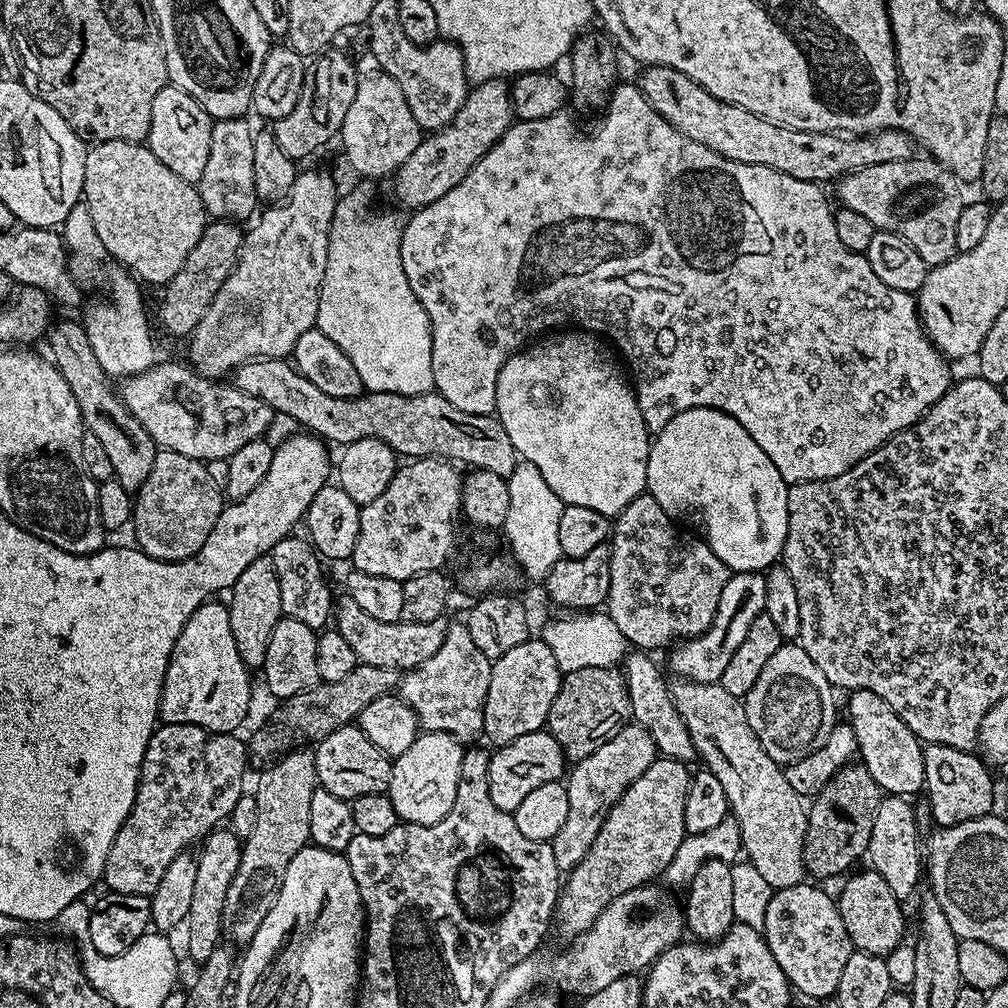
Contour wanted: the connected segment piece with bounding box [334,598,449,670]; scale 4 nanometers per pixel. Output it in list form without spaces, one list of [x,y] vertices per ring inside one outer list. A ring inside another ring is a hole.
[[[344,598],[334,608],[334,628],[342,634],[350,644],[359,663],[370,666],[386,666],[397,670],[416,668],[426,658],[431,658],[446,642],[449,621],[444,616],[434,618],[434,622],[414,622],[405,619],[403,622],[378,622],[378,618],[370,618],[358,602]]]

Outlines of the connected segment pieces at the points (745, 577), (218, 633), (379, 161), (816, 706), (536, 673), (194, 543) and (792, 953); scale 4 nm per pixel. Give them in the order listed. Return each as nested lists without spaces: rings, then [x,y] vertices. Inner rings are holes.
[[[737,572],[729,575],[712,625],[701,636],[679,641],[667,653],[668,664],[677,672],[677,677],[680,680],[691,680],[694,684],[714,684],[720,681],[722,670],[726,670],[730,658],[734,658],[734,650],[738,650],[738,646],[746,642],[750,622],[754,622],[754,618],[765,611],[766,596],[767,579],[764,572]]]
[[[205,602],[186,622],[172,651],[160,699],[160,720],[165,724],[197,724],[209,732],[237,731],[252,704],[250,669],[238,654],[230,630],[227,603]]]
[[[383,74],[376,76],[364,76],[360,85],[356,88],[354,102],[350,102],[350,110],[346,110],[346,122],[342,122],[339,143],[344,143],[344,156],[348,164],[360,175],[360,178],[372,178],[368,176],[391,177],[406,162],[408,153],[418,150],[422,139],[422,130],[418,122],[414,122],[414,114],[410,114],[410,106],[406,106],[406,98],[402,94],[402,86],[394,82],[394,78]]]
[[[784,642],[778,650],[774,650],[770,662],[766,662],[762,674],[758,674],[758,682],[754,682],[742,703],[750,722],[750,730],[754,730],[754,734],[762,742],[762,750],[766,750],[766,754],[770,754],[776,764],[787,766],[806,758],[806,754],[814,754],[814,750],[821,748],[826,738],[830,738],[830,730],[834,730],[838,722],[835,695],[837,693],[826,674],[822,674],[822,670],[814,666],[814,658],[810,658],[810,654],[806,654],[799,643]]]
[[[541,638],[523,640],[514,650],[506,650],[506,654],[495,657],[484,703],[483,735],[488,736],[487,743],[503,746],[514,742],[514,738],[522,738],[522,734],[541,731],[548,723],[550,706],[559,692],[561,677],[550,646]]]
[[[157,451],[150,478],[142,484],[134,498],[130,528],[136,531],[135,547],[155,560],[188,560],[196,556],[202,546],[206,546],[206,538],[210,538],[210,530],[214,530],[214,522],[218,522],[225,506],[225,497],[221,489],[216,488],[210,480],[205,461],[186,458],[186,454],[177,452]]]
[[[805,882],[775,889],[766,907],[762,935],[770,954],[774,954],[774,962],[782,966],[793,989],[824,1002],[827,996],[835,997],[846,958],[854,949],[850,934],[846,934],[846,922],[842,922],[839,903],[814,885]]]

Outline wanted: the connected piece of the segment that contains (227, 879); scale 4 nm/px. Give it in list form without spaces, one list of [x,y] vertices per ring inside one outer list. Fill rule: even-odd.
[[[216,828],[205,837],[202,847],[204,848],[197,857],[198,871],[193,887],[193,901],[190,902],[190,914],[186,921],[189,954],[187,957],[197,964],[210,958],[214,950],[221,945],[226,893],[241,862],[243,843],[231,829]]]

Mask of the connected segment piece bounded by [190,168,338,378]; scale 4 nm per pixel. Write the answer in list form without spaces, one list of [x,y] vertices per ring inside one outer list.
[[[316,168],[297,171],[294,190],[281,204],[265,207],[259,213],[260,221],[244,232],[244,244],[240,248],[240,259],[232,272],[222,282],[222,290],[210,302],[210,310],[202,316],[202,322],[192,331],[192,360],[190,364],[200,375],[209,378],[224,378],[250,360],[261,358],[284,358],[295,353],[298,338],[306,330],[316,327],[318,298],[324,285],[328,265],[328,235],[338,199],[336,184],[328,172]]]

